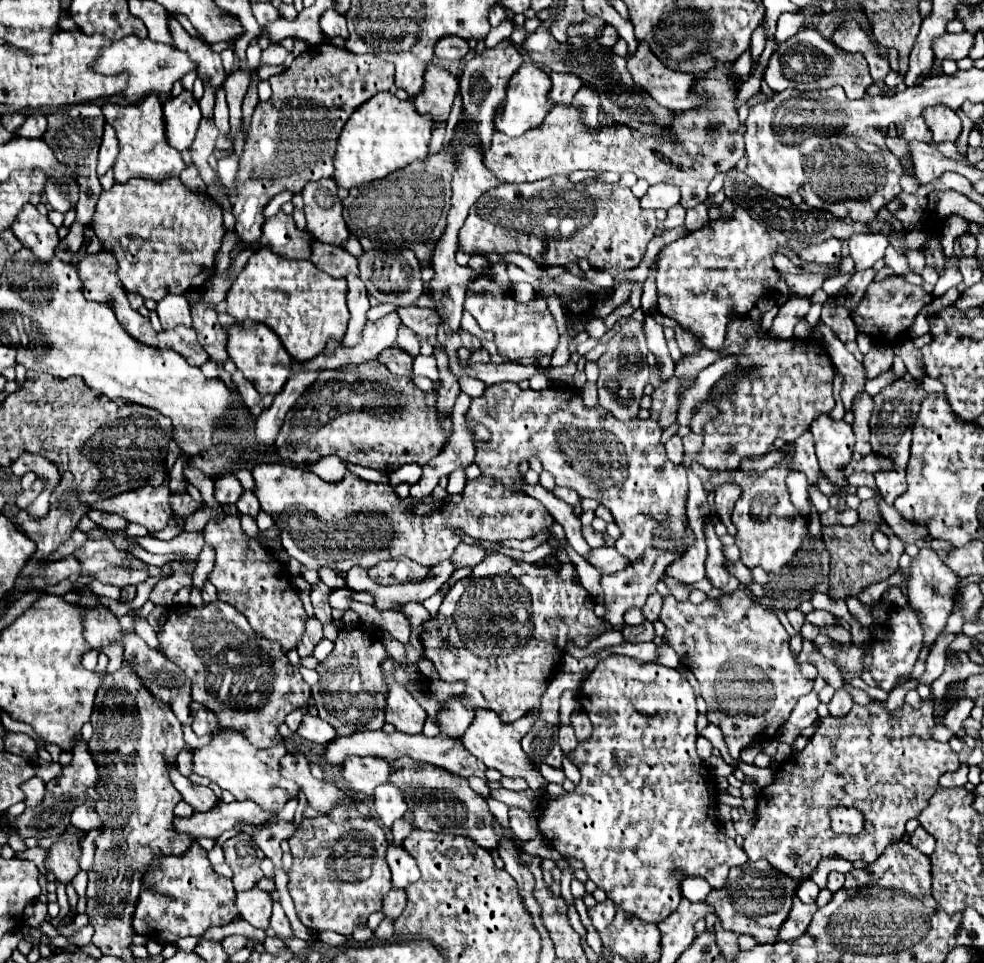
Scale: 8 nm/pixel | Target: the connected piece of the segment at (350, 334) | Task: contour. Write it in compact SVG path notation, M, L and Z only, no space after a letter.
M349 276L347 286L349 286L347 306L351 312L351 320L349 320L349 328L347 328L343 342L345 342L345 346L355 346L361 340L361 330L365 328L365 322L367 322L365 314L371 308L371 304L369 304L365 284L361 282L359 276Z

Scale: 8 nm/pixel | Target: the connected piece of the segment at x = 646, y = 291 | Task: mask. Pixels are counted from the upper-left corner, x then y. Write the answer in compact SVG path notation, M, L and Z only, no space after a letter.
M652 269L649 278L644 282L640 307L645 313L651 313L657 309L657 289L655 284L656 270Z

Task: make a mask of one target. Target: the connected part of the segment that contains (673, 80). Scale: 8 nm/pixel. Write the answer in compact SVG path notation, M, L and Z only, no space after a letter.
M639 42L637 50L627 54L627 70L643 92L647 92L655 102L669 110L689 110L703 104L701 98L689 92L693 74L675 72L663 66L645 42Z

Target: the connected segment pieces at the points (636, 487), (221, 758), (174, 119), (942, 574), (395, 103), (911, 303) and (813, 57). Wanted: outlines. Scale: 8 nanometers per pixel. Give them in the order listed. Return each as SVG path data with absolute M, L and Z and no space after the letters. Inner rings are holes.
M513 382L493 384L487 386L483 396L471 398L471 406L465 412L467 430L475 442L475 464L481 468L483 474L493 478L501 478L501 482L513 486L521 491L519 466L521 460L529 460L537 456L543 464L543 470L555 476L557 486L573 488L581 498L593 498L603 504L615 518L617 526L621 528L621 538L615 542L615 548L627 556L629 560L641 558L645 546L661 546L661 550L673 550L673 546L693 546L695 534L689 528L685 534L685 526L689 526L685 502L687 502L687 474L683 464L673 464L667 454L665 446L661 444L663 426L657 420L633 420L633 422L619 422L601 406L587 408L579 396L577 388L559 388L551 386L547 390L521 390ZM483 424L491 436L487 442L475 440L473 426Z
M221 732L213 736L211 744L193 750L193 772L207 776L221 790L229 790L237 800L253 800L267 812L279 812L289 802L289 796L269 780L281 778L281 758L285 754L287 750L281 744L261 750L239 732Z
M183 90L179 96L169 98L163 104L163 114L169 144L179 152L187 150L195 140L195 132L201 120L201 110L193 92Z
M923 548L917 558L911 562L909 570L909 582L907 582L907 592L909 592L909 604L913 610L917 610L917 616L921 618L921 628L925 630L925 648L931 648L933 640L941 634L941 630L947 624L947 618L953 608L953 590L959 586L957 574L953 574L937 556L935 550Z
M381 92L361 104L345 124L339 146L335 152L335 182L341 188L357 188L371 180L385 178L387 174L415 162L425 160L429 154L429 140L433 122L417 114L409 100L399 100L391 92Z
M889 276L883 282L871 282L861 304L851 312L851 318L857 324L859 332L869 336L887 334L887 340L895 340L901 332L907 332L917 316L917 312L931 302L931 294L927 294L921 286L907 284L901 276Z
M803 28L789 40L781 42L777 52L773 52L767 68L765 68L765 82L771 90L825 90L831 86L841 86L849 98L861 98L865 96L865 88L873 82L869 74L869 66L863 58L863 54L845 52L827 38L821 38L817 30Z

